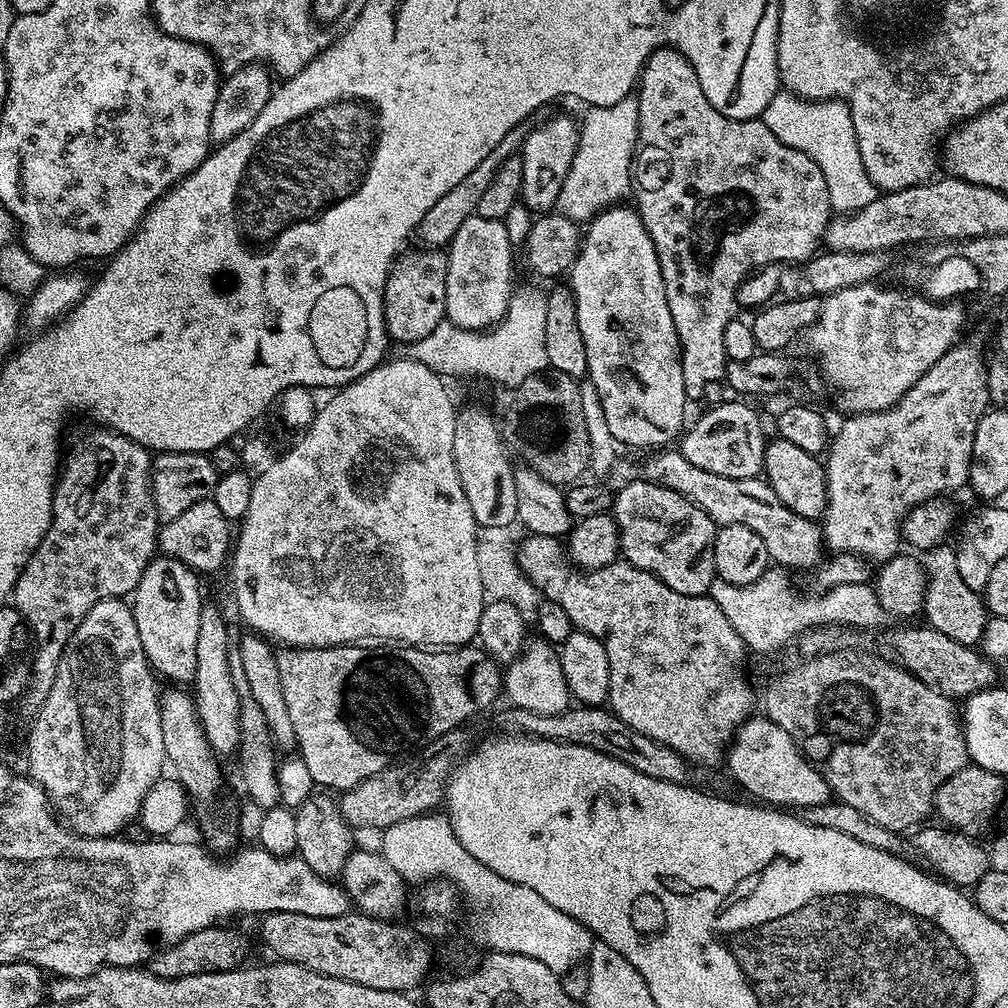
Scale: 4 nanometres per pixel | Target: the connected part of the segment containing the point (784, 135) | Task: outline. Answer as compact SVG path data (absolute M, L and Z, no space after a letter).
M787 90L773 92L770 102L764 107L764 124L770 126L774 138L802 150L822 170L826 178L826 190L830 190L830 206L833 213L857 212L862 206L874 202L878 190L862 166L862 154L858 154L858 138L854 134L854 118L850 118L848 105L842 100L803 100Z

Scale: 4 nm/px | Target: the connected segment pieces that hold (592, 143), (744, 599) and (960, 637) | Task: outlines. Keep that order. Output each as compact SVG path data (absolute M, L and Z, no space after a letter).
M635 95L622 98L622 102L614 102L614 106L589 107L585 112L588 113L584 116L584 124L582 120L579 125L580 143L576 146L574 162L566 174L566 182L562 182L562 190L558 190L556 199L558 212L577 222L587 222L605 208L619 205L629 199L632 191L632 157L638 138L638 102Z
M772 566L752 584L727 584L718 578L708 587L707 595L718 602L722 614L726 614L730 626L738 630L749 653L774 652L792 639L795 641L801 634L821 626L853 624L856 628L880 628L884 623L889 623L889 614L882 610L875 587L853 587L850 592L852 596L847 596L849 593L843 587L825 591L818 594L820 596L796 596L788 576L791 575L785 569Z
M948 546L927 549L923 553L922 563L926 577L922 616L928 619L925 620L927 627L946 634L946 638L954 638L954 642L979 645L990 613L983 595L966 586L961 575L958 574L955 551Z

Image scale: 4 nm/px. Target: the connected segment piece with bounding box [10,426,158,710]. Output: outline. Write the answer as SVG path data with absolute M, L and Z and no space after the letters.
M91 427L78 433L63 453L62 475L55 481L52 494L52 524L20 571L10 597L34 641L28 686L22 697L22 704L31 710L39 709L46 702L46 694L50 694L50 686L54 686L54 674L58 674L62 650L66 650L66 642L70 642L74 630L78 630L82 618L86 618L98 602L131 597L146 566L158 552L158 521L152 497L153 453L111 428Z

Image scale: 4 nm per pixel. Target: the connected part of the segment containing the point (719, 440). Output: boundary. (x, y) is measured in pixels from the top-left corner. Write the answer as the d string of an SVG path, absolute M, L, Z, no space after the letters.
M713 403L709 412L702 413L693 424L691 421L679 441L679 451L690 458L698 470L710 470L710 474L722 474L722 478L757 478L764 470L766 443L760 416L748 404L724 403Z

